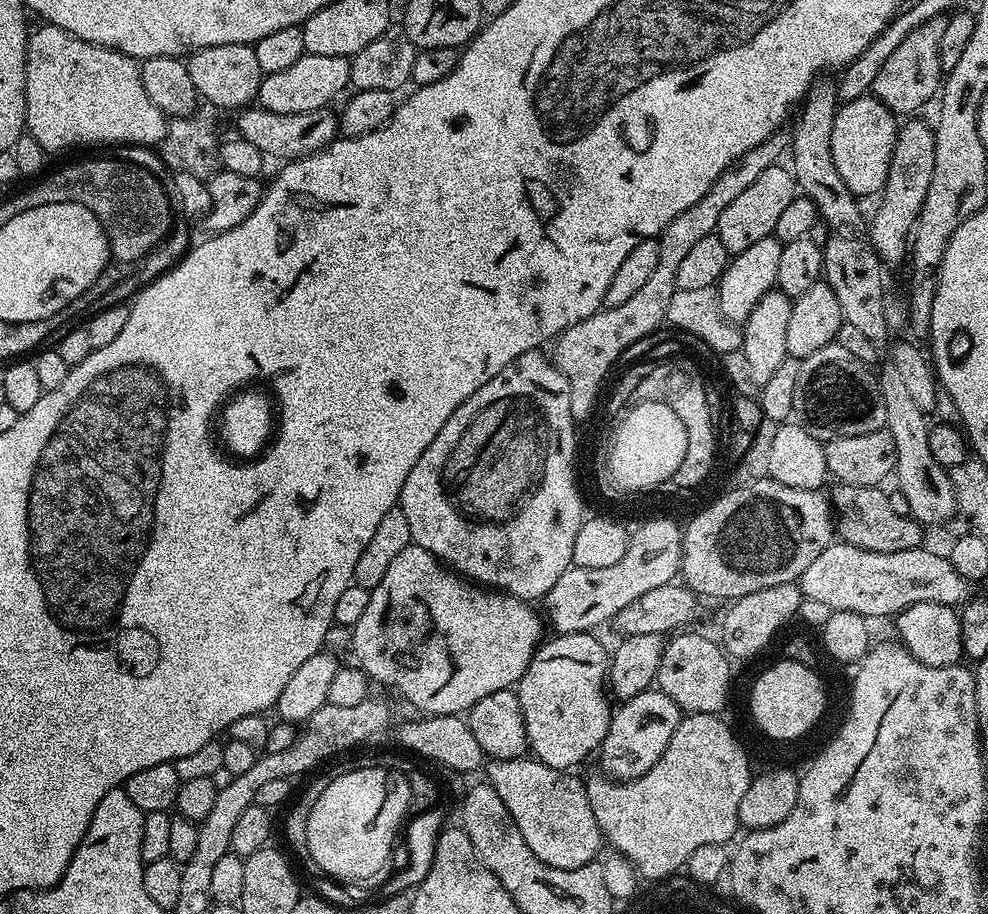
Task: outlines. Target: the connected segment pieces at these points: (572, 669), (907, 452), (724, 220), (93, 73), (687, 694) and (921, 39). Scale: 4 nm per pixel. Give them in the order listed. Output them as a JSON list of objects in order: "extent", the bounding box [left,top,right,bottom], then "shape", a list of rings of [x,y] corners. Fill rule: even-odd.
[{"extent":[514,632,614,770],"shape":[[[565,632],[553,637],[553,640],[545,639],[537,648],[514,691],[531,755],[551,768],[576,770],[592,751],[593,755],[603,745],[612,721],[614,708],[608,705],[610,696],[606,691],[610,652],[595,640],[592,632]]]},{"extent":[878,358,958,527],"shape":[[[890,358],[883,360],[880,364],[882,368],[879,367],[878,370],[878,378],[886,405],[885,429],[894,438],[896,460],[894,478],[898,480],[897,489],[906,495],[913,519],[927,527],[934,524],[945,525],[958,511],[956,494],[953,484],[951,484],[949,471],[940,466],[935,461],[934,454],[931,453],[930,422],[927,413],[915,405],[914,398],[911,397],[903,375],[898,371],[897,364]]]},{"extent":[715,162,796,254],"shape":[[[777,162],[762,170],[762,174],[754,178],[753,184],[746,186],[746,190],[742,190],[742,194],[738,194],[738,198],[734,198],[734,202],[730,202],[726,210],[722,210],[722,218],[718,218],[715,235],[722,238],[722,244],[730,254],[750,250],[754,242],[762,242],[762,238],[773,235],[778,226],[778,217],[786,211],[786,206],[790,206],[790,202],[796,199],[796,179],[793,173],[782,165],[783,163]]]},{"extent":[24,24,166,153],"shape":[[[44,24],[33,31],[28,38],[28,55],[24,62],[24,118],[27,135],[33,136],[38,146],[44,148],[45,153],[60,152],[63,148],[72,148],[75,144],[156,144],[164,139],[166,131],[166,117],[164,113],[150,102],[150,94],[142,86],[142,78],[137,61],[131,56],[123,56],[113,48],[103,48],[101,44],[91,44],[66,30],[56,28],[52,24]]]},{"extent":[655,631,732,713],"shape":[[[681,631],[665,643],[655,687],[666,693],[679,706],[681,713],[723,713],[728,704],[728,691],[732,688],[730,657],[715,639],[712,641],[710,637],[692,631]]]},{"extent":[871,16,948,114],"shape":[[[938,16],[930,19],[922,26],[918,26],[912,33],[908,34],[903,42],[899,43],[898,50],[890,55],[882,65],[877,78],[873,82],[871,95],[877,100],[881,100],[893,114],[901,114],[900,112],[914,112],[916,114],[923,109],[933,96],[937,95],[942,88],[942,69],[940,67],[940,43],[942,42],[942,34],[946,30],[948,20],[944,16]]]}]

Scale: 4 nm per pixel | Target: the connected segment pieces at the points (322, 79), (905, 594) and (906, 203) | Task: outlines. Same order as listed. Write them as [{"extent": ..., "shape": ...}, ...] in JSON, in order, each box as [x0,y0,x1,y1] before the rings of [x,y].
[{"extent":[256,55,352,114],"shape":[[[304,55],[289,66],[287,70],[269,72],[260,81],[260,89],[256,92],[256,100],[259,107],[270,110],[274,114],[306,114],[307,112],[318,112],[329,107],[328,104],[340,91],[350,84],[350,70],[352,61],[347,56],[309,56]]]},{"extent":[800,542,969,617],"shape":[[[833,542],[806,566],[800,575],[801,593],[818,602],[826,602],[833,612],[857,612],[859,616],[895,617],[905,608],[918,602],[938,602],[952,604],[969,599],[969,581],[954,570],[947,555],[927,552],[927,547],[898,550],[894,554],[882,554],[862,550],[858,546],[850,546],[843,542]]]},{"extent":[868,118,935,265],"shape":[[[916,118],[897,131],[894,154],[891,155],[890,170],[887,171],[887,182],[879,197],[880,204],[868,224],[870,242],[885,265],[898,264],[908,254],[910,239],[920,216],[926,191],[934,172],[935,131],[925,122]]]}]

